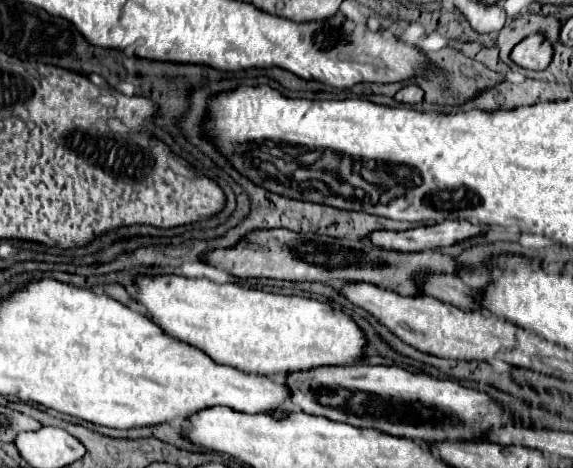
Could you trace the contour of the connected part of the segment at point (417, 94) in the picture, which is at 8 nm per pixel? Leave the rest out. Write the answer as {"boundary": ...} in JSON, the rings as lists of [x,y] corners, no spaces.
{"boundary":[[[411,83],[411,85],[405,85],[401,91],[397,91],[395,99],[401,103],[419,103],[423,101],[423,95],[425,91],[417,83]]]}

